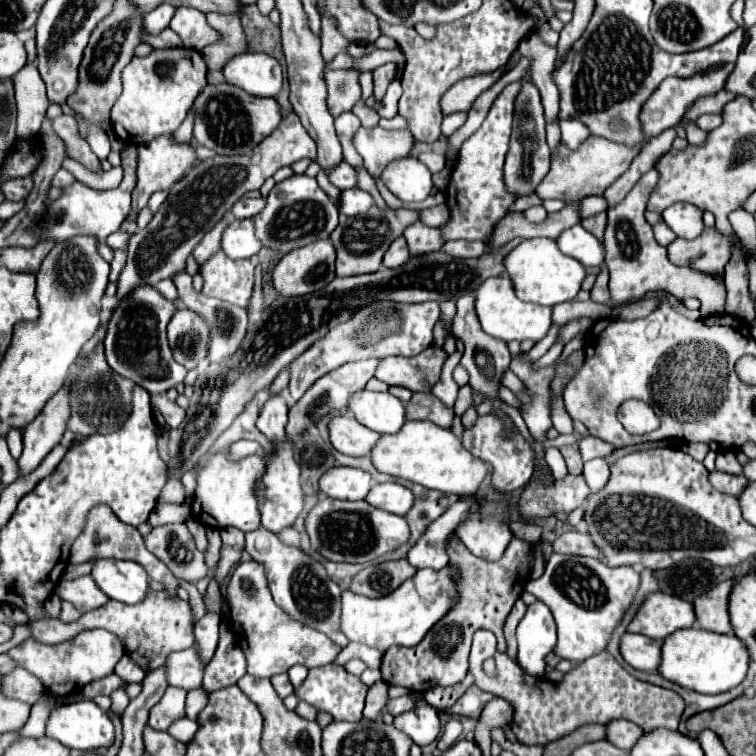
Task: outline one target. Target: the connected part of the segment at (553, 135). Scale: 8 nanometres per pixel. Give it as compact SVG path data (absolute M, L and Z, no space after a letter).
M553 120L547 124L547 142L551 146L551 150L557 148L557 142L561 140L561 130L559 130L559 120Z

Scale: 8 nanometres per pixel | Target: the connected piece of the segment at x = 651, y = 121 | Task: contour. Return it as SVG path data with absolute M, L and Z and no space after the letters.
M719 66L717 70L697 73L693 78L665 78L665 82L661 82L661 86L649 96L649 100L641 108L641 130L645 130L645 134L649 134L649 136L657 136L667 128L677 126L681 122L685 110L699 96L711 96L711 94L723 90L723 84L731 72L733 72L733 66Z

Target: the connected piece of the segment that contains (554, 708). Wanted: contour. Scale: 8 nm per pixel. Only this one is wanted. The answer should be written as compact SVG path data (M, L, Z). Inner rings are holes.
M489 630L475 632L468 671L475 676L475 686L483 686L483 690L493 692L495 696L501 696L513 704L515 716L511 722L511 730L521 732L521 738L525 738L525 744L529 746L545 746L577 730L579 726L583 726L583 712L585 712L585 724L589 722L605 724L613 718L625 718L641 726L641 730L649 732L659 726L677 730L685 708L677 692L633 678L617 664L617 660L609 652L601 652L585 660L579 668L565 674L563 682L549 682L545 678L529 676L507 654L497 652L495 636ZM489 656L495 658L495 666L497 666L497 674L493 678L483 672L483 660Z

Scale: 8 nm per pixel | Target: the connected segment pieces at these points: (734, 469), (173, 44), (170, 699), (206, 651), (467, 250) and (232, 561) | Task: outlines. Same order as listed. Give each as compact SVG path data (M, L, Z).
M719 452L719 454L717 454L715 468L717 468L719 472L727 472L727 474L741 474L741 472L743 472L741 464L737 462L735 454L731 454L731 452Z
M169 27L165 28L159 36L149 36L147 32L143 32L143 40L155 48L182 48L183 42L180 37Z
M169 686L163 698L151 708L147 726L151 726L153 730L167 730L173 720L185 716L185 696L185 690Z
M207 612L195 624L195 644L197 644L197 648L199 648L205 664L215 654L217 640L219 640L219 624L221 624L221 612Z
M451 240L451 242L445 242L443 250L451 256L457 256L457 258L465 258L467 254L483 254L481 250L481 242L469 242L469 240Z
M223 528L219 532L221 532L221 540L223 540L221 562L215 566L213 576L215 576L217 584L221 586L225 582L225 576L241 562L241 554L245 548L245 534L235 528Z

